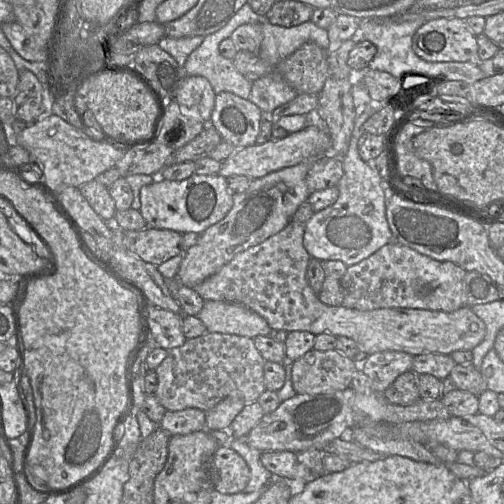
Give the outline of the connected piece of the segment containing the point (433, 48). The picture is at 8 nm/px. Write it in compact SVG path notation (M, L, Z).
M438 18L416 31L412 49L427 62L468 62L477 59L478 44L465 20Z

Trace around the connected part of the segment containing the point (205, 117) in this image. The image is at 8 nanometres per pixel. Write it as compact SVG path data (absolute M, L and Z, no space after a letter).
M187 76L178 89L175 100L182 113L189 113L204 123L210 123L215 96L211 84L205 77Z

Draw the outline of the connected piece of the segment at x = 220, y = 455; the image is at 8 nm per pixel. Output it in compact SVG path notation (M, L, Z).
M220 445L210 462L214 490L222 494L241 493L250 480L245 460L228 445Z

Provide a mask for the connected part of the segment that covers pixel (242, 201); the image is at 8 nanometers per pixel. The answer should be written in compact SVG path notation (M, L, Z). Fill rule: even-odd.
M311 156L299 164L254 179L245 192L235 194L233 207L228 214L206 229L199 241L185 250L177 272L177 279L185 286L195 288L230 262L238 253L284 229L292 220L298 207L310 195L306 177L311 165L319 157Z

